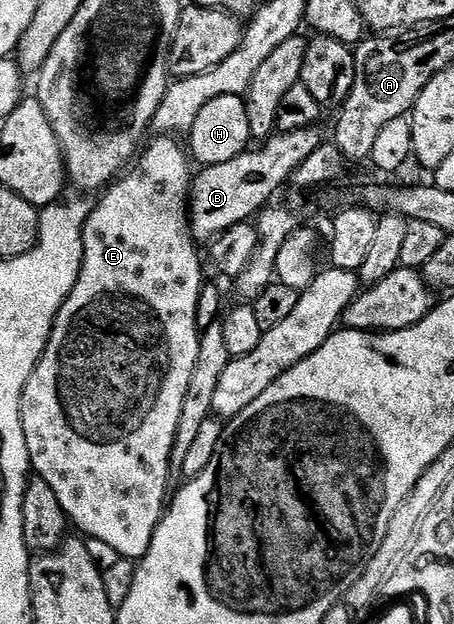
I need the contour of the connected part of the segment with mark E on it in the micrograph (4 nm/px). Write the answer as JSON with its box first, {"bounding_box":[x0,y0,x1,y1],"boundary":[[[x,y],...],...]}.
{"bounding_box":[21,134,203,562],"boundary":[[[161,134],[156,138],[158,140],[148,141],[149,149],[147,144],[136,163],[120,179],[104,189],[105,197],[98,204],[92,205],[85,223],[85,232],[81,236],[85,247],[81,273],[71,294],[65,299],[65,305],[59,310],[57,321],[53,323],[53,333],[49,335],[45,352],[41,355],[41,361],[35,366],[21,395],[21,421],[23,434],[27,438],[32,471],[41,476],[43,482],[51,486],[51,490],[55,490],[55,498],[59,498],[59,506],[63,506],[76,531],[78,528],[79,531],[86,532],[81,534],[90,540],[109,543],[122,558],[126,561],[133,560],[132,562],[140,561],[141,557],[147,554],[155,530],[167,508],[167,497],[170,495],[169,475],[171,475],[169,463],[175,446],[179,414],[183,414],[183,398],[187,394],[187,386],[195,370],[195,358],[199,358],[201,341],[201,332],[197,326],[197,307],[203,283],[201,256],[197,253],[198,245],[191,235],[187,219],[187,205],[191,195],[191,171],[189,172],[191,160],[182,141],[181,144],[177,141],[180,139],[169,134]]]}

